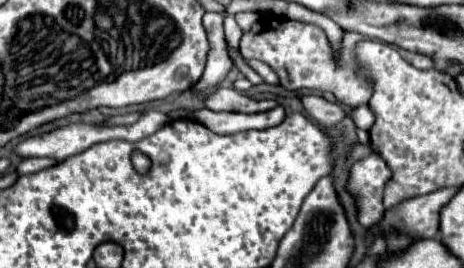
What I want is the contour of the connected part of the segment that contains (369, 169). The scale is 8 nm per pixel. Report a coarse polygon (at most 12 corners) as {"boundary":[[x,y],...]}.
{"boundary":[[379,154],[351,166],[349,190],[361,226],[383,220],[391,170]]}

